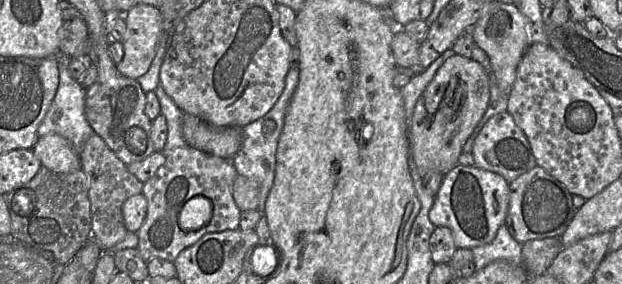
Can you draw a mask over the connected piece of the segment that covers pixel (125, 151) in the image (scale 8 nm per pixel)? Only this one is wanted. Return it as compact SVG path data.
M88 32L86 56L96 66L98 76L93 85L86 90L85 116L93 132L104 140L106 145L125 165L129 165L144 160L155 151L151 138L152 121L145 113L146 94L137 80L119 73L108 52L109 42L110 39L107 37L91 38Z

